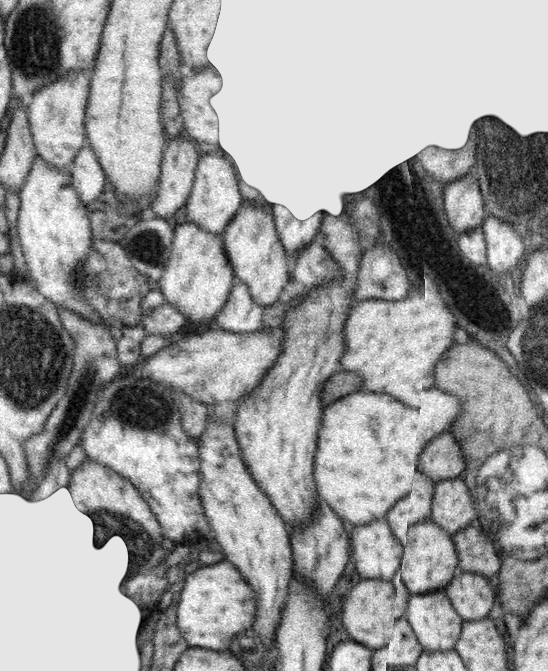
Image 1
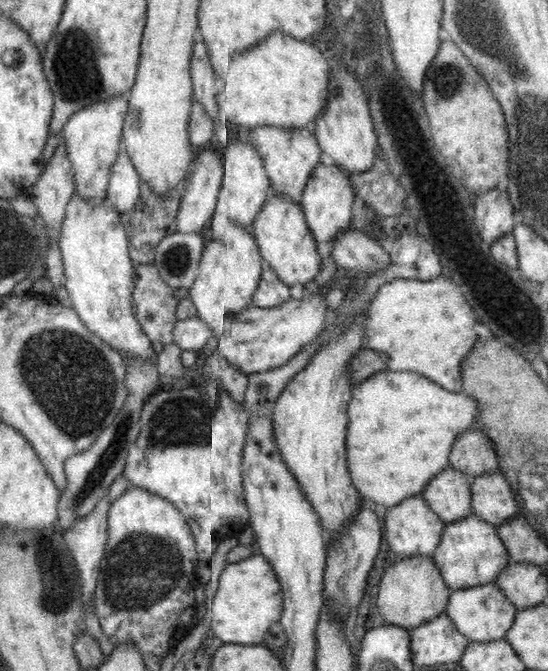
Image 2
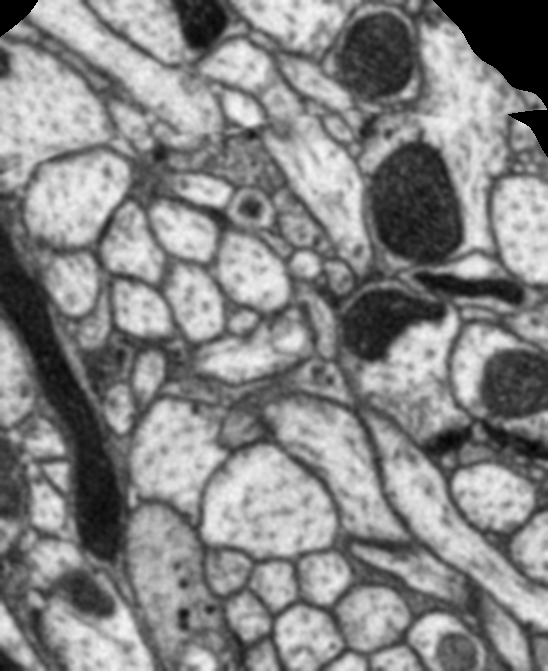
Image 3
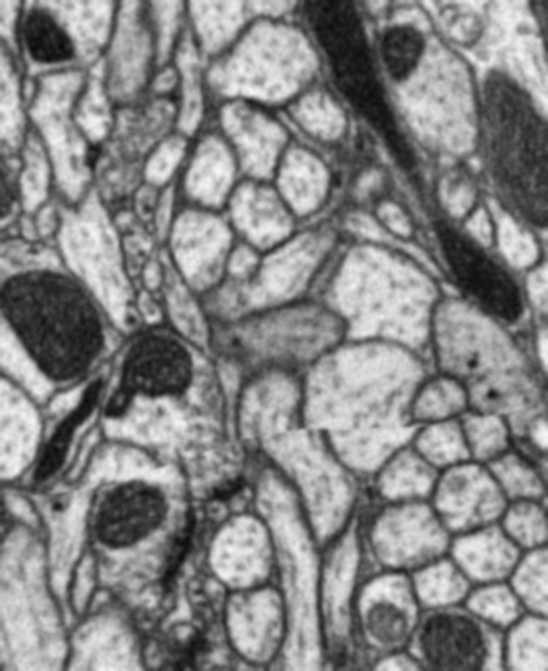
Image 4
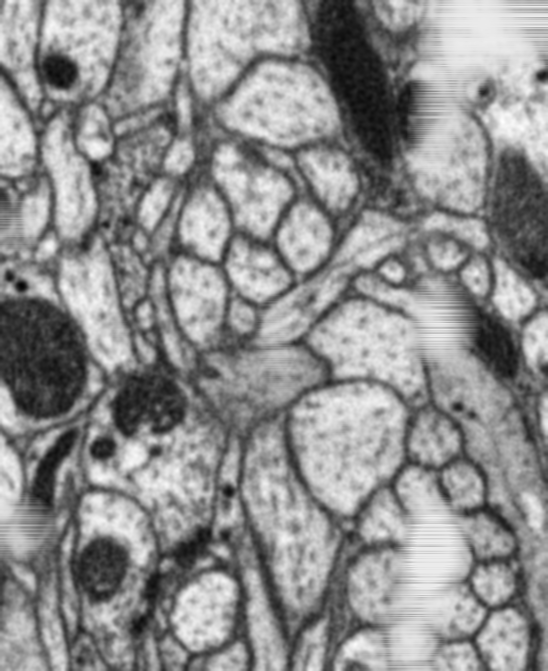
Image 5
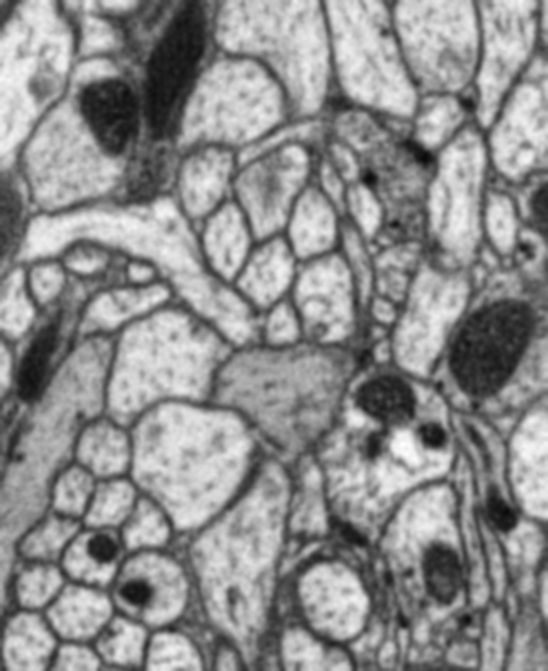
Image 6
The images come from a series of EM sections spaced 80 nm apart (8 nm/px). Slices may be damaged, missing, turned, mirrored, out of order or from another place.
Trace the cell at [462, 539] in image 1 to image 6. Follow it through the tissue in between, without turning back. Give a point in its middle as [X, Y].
[46, 541]

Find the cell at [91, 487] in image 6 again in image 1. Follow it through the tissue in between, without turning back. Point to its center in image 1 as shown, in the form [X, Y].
[451, 507]

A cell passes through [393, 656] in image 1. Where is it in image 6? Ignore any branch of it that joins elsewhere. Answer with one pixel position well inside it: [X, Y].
[123, 644]

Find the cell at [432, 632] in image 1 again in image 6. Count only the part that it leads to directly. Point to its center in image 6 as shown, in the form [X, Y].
[80, 612]

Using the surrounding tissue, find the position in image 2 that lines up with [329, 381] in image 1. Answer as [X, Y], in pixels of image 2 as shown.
[363, 355]

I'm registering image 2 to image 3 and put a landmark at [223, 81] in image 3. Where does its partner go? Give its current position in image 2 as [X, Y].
[115, 140]

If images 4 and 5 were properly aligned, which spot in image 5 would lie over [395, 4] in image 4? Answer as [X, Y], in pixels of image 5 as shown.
[412, 56]

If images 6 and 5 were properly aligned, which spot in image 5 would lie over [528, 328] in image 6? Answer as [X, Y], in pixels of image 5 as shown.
[3, 340]

